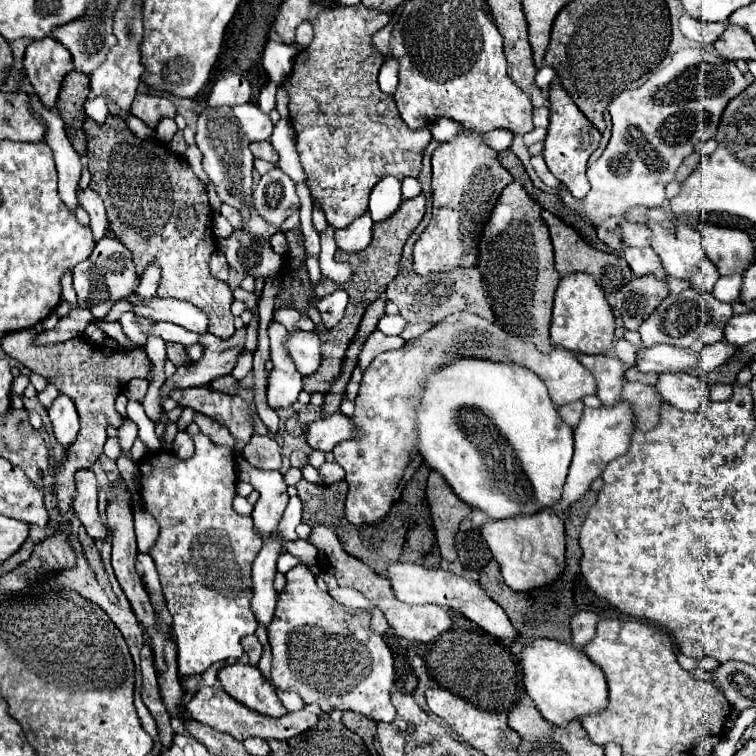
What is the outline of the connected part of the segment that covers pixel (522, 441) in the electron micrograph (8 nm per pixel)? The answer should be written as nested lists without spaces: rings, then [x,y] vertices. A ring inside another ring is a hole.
[[[459,358],[435,368],[421,390],[417,432],[417,444],[425,464],[441,472],[461,500],[483,510],[493,520],[535,514],[551,508],[561,498],[561,488],[573,458],[573,430],[563,424],[541,378],[523,366]]]

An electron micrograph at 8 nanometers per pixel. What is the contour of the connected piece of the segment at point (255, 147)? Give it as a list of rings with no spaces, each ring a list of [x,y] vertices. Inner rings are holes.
[[[269,140],[253,142],[253,144],[251,144],[251,152],[253,152],[255,158],[263,158],[263,160],[267,160],[267,162],[271,162],[271,164],[277,164],[277,160],[279,160],[279,156],[277,156],[277,152],[275,152],[275,148],[271,146]]]

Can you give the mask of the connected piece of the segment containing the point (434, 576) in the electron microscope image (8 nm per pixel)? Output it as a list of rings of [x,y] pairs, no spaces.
[[[395,562],[389,566],[389,582],[395,590],[395,596],[401,602],[407,604],[437,604],[437,606],[445,606],[445,608],[453,608],[457,612],[461,612],[465,618],[473,620],[477,626],[481,626],[485,632],[503,638],[503,640],[517,640],[517,630],[509,624],[509,618],[505,614],[505,610],[491,600],[483,588],[473,582],[473,580],[465,580],[453,572],[445,572],[439,568],[425,568],[425,566],[417,566],[417,564],[401,564]]]

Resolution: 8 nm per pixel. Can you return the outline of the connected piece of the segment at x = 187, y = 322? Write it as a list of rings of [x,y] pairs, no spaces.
[[[131,294],[125,298],[133,306],[133,314],[139,318],[149,320],[161,320],[161,322],[173,322],[185,330],[191,332],[207,332],[207,316],[199,308],[195,308],[189,302],[175,300],[175,298],[139,298],[137,294]]]

